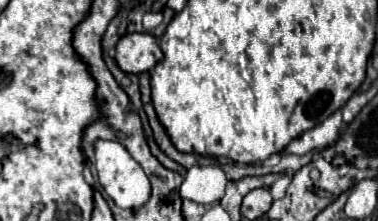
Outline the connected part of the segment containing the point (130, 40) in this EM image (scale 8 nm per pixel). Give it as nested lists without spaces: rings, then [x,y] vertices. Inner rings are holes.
[[[151,33],[123,35],[115,47],[115,63],[125,73],[143,73],[163,59],[157,39]]]

